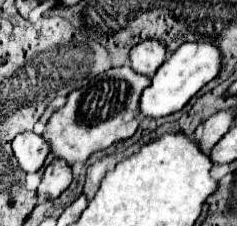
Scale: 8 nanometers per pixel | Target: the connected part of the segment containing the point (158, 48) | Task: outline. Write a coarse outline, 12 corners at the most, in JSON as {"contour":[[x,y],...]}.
{"contour":[[139,42],[131,50],[131,68],[153,76],[165,62],[165,42]]}

